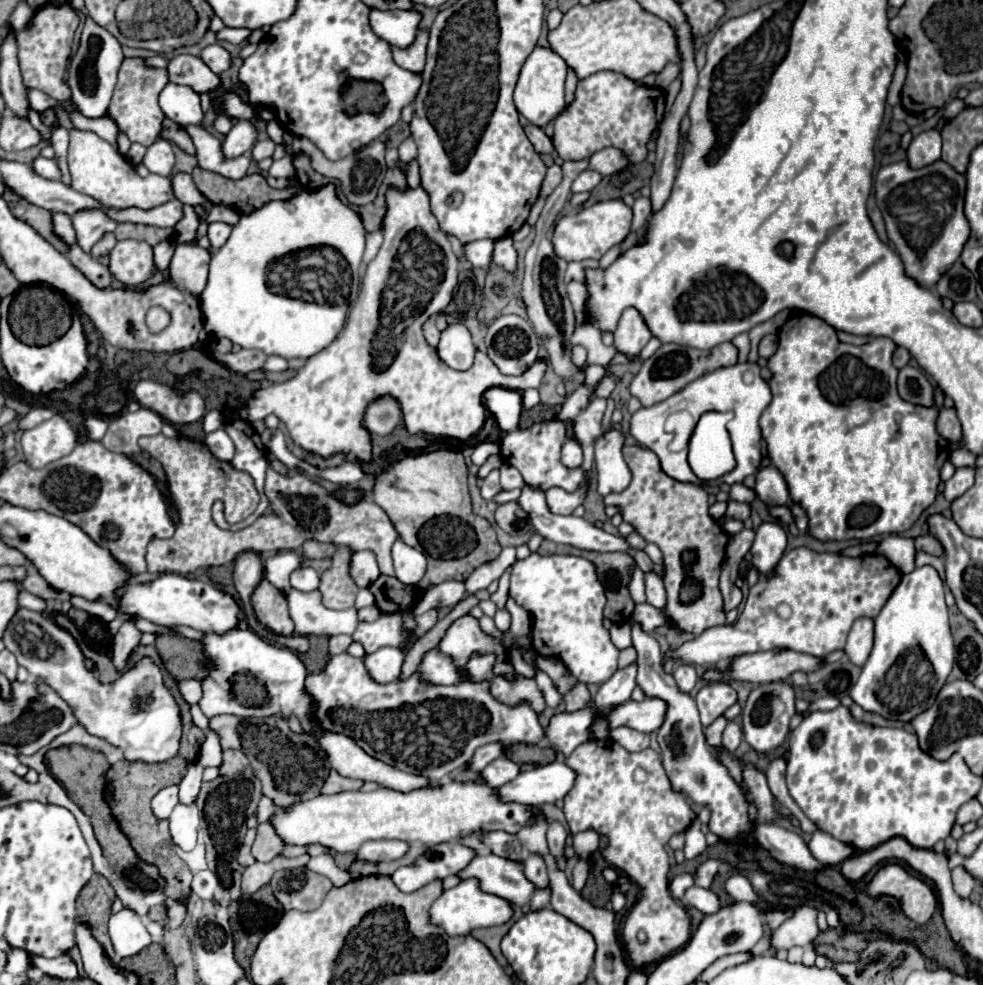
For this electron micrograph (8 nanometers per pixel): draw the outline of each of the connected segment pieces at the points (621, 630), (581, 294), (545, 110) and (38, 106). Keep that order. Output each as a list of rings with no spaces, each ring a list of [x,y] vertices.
[[[613,624],[611,626],[611,640],[619,650],[629,648],[631,646],[631,628],[629,628],[629,624]]]
[[[569,282],[567,292],[571,296],[571,304],[575,308],[575,316],[577,316],[577,324],[581,324],[583,320],[587,320],[587,312],[585,312],[585,302],[587,302],[587,288],[583,282]]]
[[[535,48],[523,70],[519,74],[519,82],[515,88],[515,108],[521,116],[525,116],[531,124],[545,128],[563,108],[565,108],[565,76],[567,64],[563,64],[561,56],[555,56],[549,48]]]
[[[27,88],[27,98],[29,98],[29,104],[33,110],[37,110],[39,114],[45,112],[47,108],[51,106],[57,106],[58,102],[52,98],[49,98],[47,94],[43,94],[41,90],[35,90],[35,88]]]

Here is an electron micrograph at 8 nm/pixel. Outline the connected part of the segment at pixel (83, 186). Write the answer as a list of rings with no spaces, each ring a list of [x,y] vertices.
[[[73,128],[69,132],[69,138],[71,138],[71,152],[67,152],[67,164],[69,164],[71,178],[73,178],[71,186],[77,192],[95,198],[101,206],[117,208],[117,210],[125,210],[125,208],[151,210],[175,198],[173,176],[149,174],[141,178],[135,166],[127,158],[123,158],[113,148],[113,144],[99,138],[95,132]]]

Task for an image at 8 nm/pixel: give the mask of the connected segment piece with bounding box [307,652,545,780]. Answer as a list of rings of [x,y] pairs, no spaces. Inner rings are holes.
[[[347,652],[331,656],[325,672],[307,676],[307,692],[311,692],[319,704],[317,718],[321,726],[331,732],[343,732],[351,736],[367,754],[397,766],[403,772],[419,772],[429,780],[443,780],[449,772],[461,768],[475,752],[475,748],[489,742],[523,742],[523,744],[539,744],[545,738],[545,730],[541,728],[535,712],[523,704],[523,708],[507,708],[499,704],[489,692],[487,684],[459,684],[459,686],[433,686],[419,682],[417,674],[407,680],[395,680],[391,684],[375,684],[367,670],[363,668],[363,660],[355,658]],[[391,712],[399,712],[399,718],[393,718]]]

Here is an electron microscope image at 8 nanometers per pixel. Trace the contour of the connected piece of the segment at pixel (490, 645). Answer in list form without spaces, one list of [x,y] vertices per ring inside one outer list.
[[[461,616],[447,630],[445,638],[439,644],[441,652],[453,656],[455,664],[463,664],[471,652],[499,652],[499,664],[495,664],[495,672],[513,672],[513,666],[507,662],[507,652],[503,644],[485,632],[481,632],[477,618]]]

